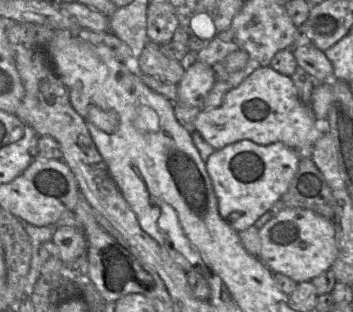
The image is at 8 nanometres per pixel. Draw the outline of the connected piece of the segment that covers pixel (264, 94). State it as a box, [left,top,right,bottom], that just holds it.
[195,66,330,150]

